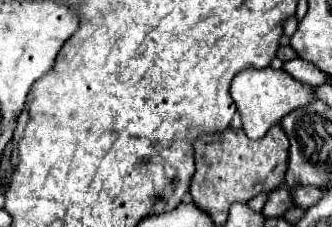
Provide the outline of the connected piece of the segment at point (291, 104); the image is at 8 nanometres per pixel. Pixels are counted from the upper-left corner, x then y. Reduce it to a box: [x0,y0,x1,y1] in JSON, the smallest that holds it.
[230,68,316,140]

